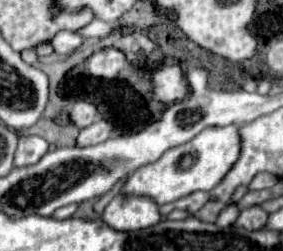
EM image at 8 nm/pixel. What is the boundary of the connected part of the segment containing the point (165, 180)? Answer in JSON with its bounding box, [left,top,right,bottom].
[125,125,241,205]

